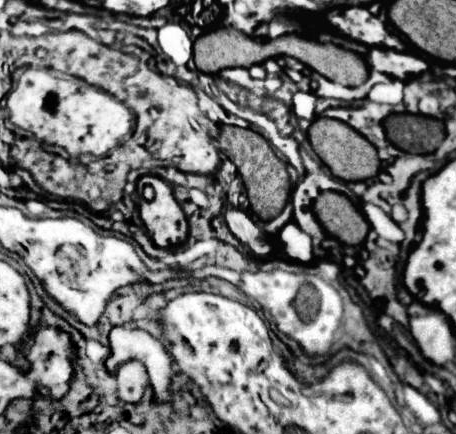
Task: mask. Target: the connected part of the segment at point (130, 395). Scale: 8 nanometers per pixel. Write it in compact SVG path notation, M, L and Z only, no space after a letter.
M129 360L125 362L119 372L117 372L117 394L123 402L139 402L145 388L149 386L149 378L147 378L147 370L143 368L143 364L139 360Z

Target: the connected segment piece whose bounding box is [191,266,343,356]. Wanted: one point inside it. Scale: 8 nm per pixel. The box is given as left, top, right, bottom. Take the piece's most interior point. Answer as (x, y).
(308, 309)

